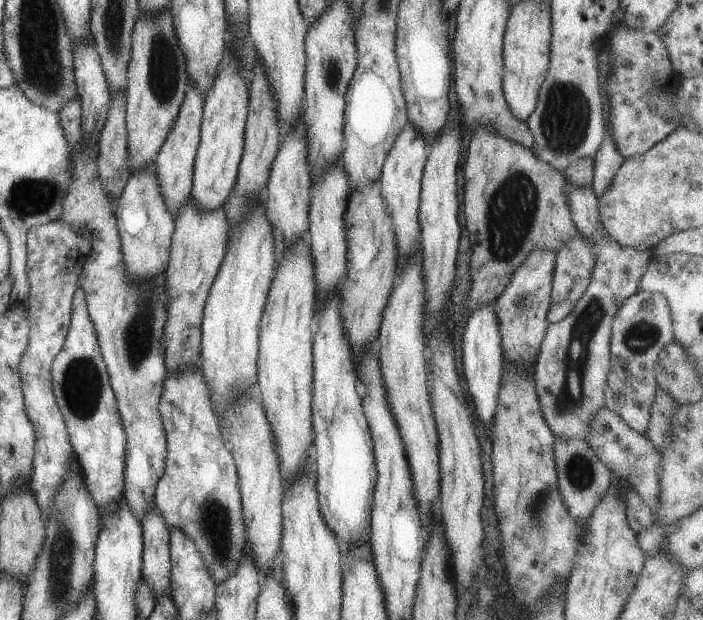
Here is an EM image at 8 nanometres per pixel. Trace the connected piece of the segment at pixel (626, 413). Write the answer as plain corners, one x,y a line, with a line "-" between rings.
636,291
613,314
610,325
609,369
605,380
604,406
615,412
630,430
644,435
649,408
657,390
654,365
659,352
674,338
666,299
658,293

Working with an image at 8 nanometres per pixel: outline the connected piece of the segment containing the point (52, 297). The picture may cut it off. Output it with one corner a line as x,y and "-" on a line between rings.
59,218
43,225
29,228
26,233
25,260
28,292
26,312
30,323
28,340
18,363
25,414
33,428
35,446
31,466
33,472
29,481
33,500
42,516
47,516
53,496
61,480
69,472
69,458
74,458
69,444
63,416
55,402
50,378
50,365
62,348
72,314
72,297
77,288
81,264
90,252
90,243
78,236
74,230

